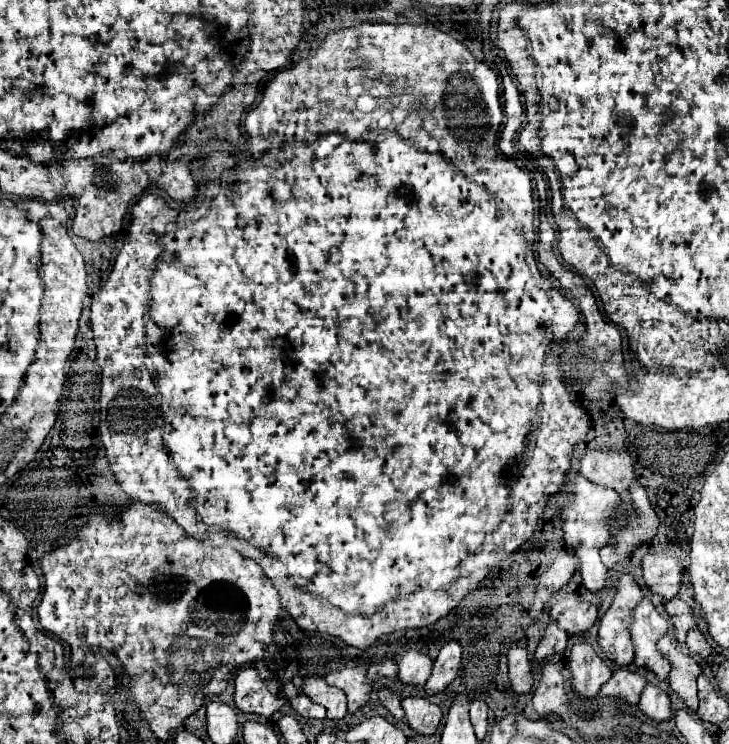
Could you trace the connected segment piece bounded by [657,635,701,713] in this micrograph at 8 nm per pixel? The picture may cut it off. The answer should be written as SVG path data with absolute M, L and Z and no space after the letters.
M665 635L657 649L663 653L663 657L671 663L669 673L669 687L685 701L689 711L697 711L697 677L701 673L701 667L695 657L683 655L675 643L673 637Z

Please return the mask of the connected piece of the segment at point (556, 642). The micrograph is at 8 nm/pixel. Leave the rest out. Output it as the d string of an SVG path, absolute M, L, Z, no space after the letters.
M555 621L549 623L549 627L545 629L545 635L543 639L539 641L537 645L537 651L535 651L535 663L543 663L547 657L553 657L553 655L561 655L567 647L567 639L569 635L565 631L561 631Z

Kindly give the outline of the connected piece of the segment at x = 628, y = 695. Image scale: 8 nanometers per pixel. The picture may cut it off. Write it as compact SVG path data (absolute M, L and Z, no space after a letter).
M617 669L607 685L601 687L601 697L615 697L629 705L639 703L639 695L645 687L645 677L641 673L631 673L627 669Z

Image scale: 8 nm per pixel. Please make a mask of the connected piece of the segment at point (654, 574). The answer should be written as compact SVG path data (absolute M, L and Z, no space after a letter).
M649 551L641 563L645 585L659 595L665 603L677 597L681 589L681 569L677 559L667 557L661 551Z

